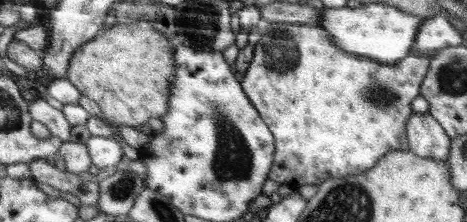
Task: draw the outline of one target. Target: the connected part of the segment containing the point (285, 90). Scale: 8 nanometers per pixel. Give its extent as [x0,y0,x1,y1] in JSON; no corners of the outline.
[243,22,431,188]

